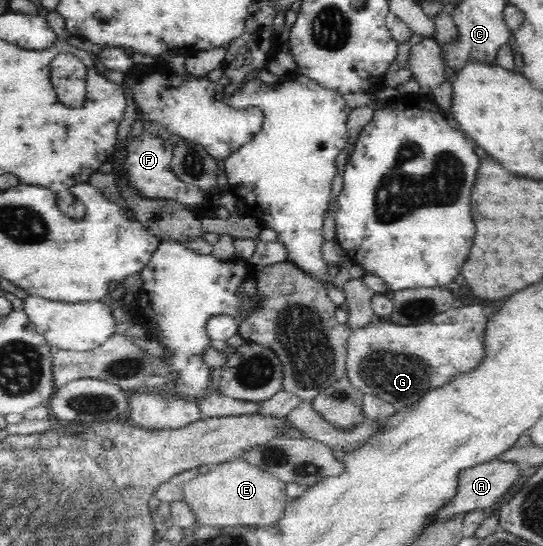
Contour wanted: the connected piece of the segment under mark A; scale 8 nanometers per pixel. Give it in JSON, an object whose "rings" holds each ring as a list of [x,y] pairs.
{"rings":[[[494,460],[460,470],[457,478],[458,490],[455,494],[456,496],[446,506],[442,506],[442,510],[436,512],[431,524],[444,522],[444,520],[450,520],[454,516],[466,514],[477,509],[496,508],[496,502],[520,478],[522,468],[523,465],[516,462]]]}

